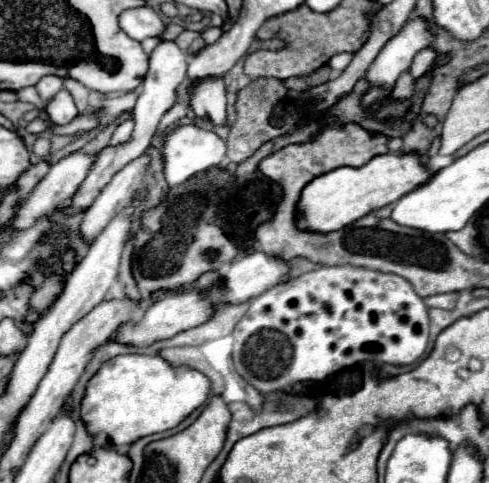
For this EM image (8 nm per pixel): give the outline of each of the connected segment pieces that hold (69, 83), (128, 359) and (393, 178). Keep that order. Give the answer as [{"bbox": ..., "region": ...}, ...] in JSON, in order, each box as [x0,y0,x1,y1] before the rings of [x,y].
[{"bbox":[64,78,88,114],"region":[[[70,78],[64,80],[64,88],[72,94],[72,98],[74,98],[76,106],[78,106],[78,110],[82,114],[88,108],[88,88],[82,86],[78,80],[70,80]]]},{"bbox":[82,354,210,446],"region":[[[124,354],[104,362],[102,368],[88,382],[86,394],[82,398],[82,420],[86,422],[88,432],[98,442],[106,438],[114,446],[132,444],[142,436],[176,428],[196,408],[200,408],[208,396],[210,396],[210,378],[200,370],[188,366],[174,366],[160,354]]]},{"bbox":[298,152,434,232],"region":[[[416,152],[408,154],[380,154],[362,168],[338,168],[326,176],[314,178],[300,196],[298,224],[314,228],[316,232],[334,232],[366,216],[368,212],[400,200],[404,194],[426,184],[434,172],[422,162]]]}]

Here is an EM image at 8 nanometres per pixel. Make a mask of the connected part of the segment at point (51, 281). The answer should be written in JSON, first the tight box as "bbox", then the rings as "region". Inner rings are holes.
{"bbox":[26,274,62,322],"region":[[[50,274],[46,278],[46,282],[34,292],[34,296],[30,300],[30,312],[28,312],[26,320],[36,322],[38,318],[42,318],[60,294],[62,294],[62,276],[60,274]]]}

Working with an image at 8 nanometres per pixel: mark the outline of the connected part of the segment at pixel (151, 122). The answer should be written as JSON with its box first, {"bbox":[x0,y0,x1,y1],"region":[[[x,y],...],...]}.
{"bbox":[64,40,186,214],"region":[[[164,40],[158,48],[154,48],[154,52],[150,56],[150,68],[144,76],[140,96],[132,110],[132,118],[134,118],[132,138],[126,144],[120,144],[118,148],[108,146],[98,154],[98,168],[94,168],[94,172],[90,172],[90,176],[82,182],[82,188],[76,190],[72,206],[64,210],[66,214],[76,214],[80,210],[86,210],[96,200],[98,192],[102,192],[102,188],[110,182],[110,176],[114,176],[114,172],[118,172],[118,168],[122,168],[122,164],[128,164],[130,160],[134,160],[134,156],[140,156],[150,146],[158,120],[162,118],[162,112],[166,112],[166,108],[170,108],[170,104],[174,104],[174,88],[178,88],[178,84],[182,82],[182,76],[186,76],[186,52],[180,50],[174,42]]]}

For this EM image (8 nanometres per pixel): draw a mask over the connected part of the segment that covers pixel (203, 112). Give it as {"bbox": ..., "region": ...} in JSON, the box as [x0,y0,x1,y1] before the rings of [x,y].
{"bbox":[192,80,226,126],"region":[[[214,80],[214,84],[198,84],[198,88],[194,88],[192,110],[196,112],[196,116],[204,120],[210,120],[216,126],[224,126],[226,124],[224,82]]]}

